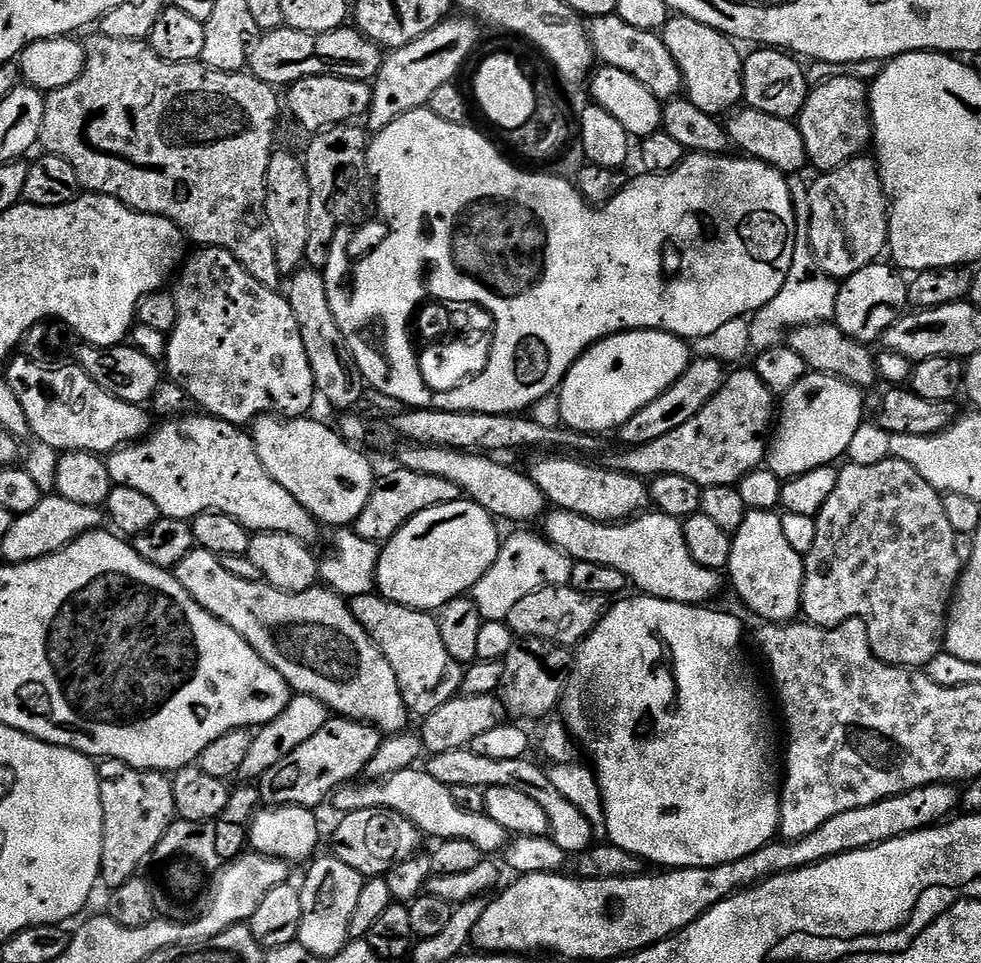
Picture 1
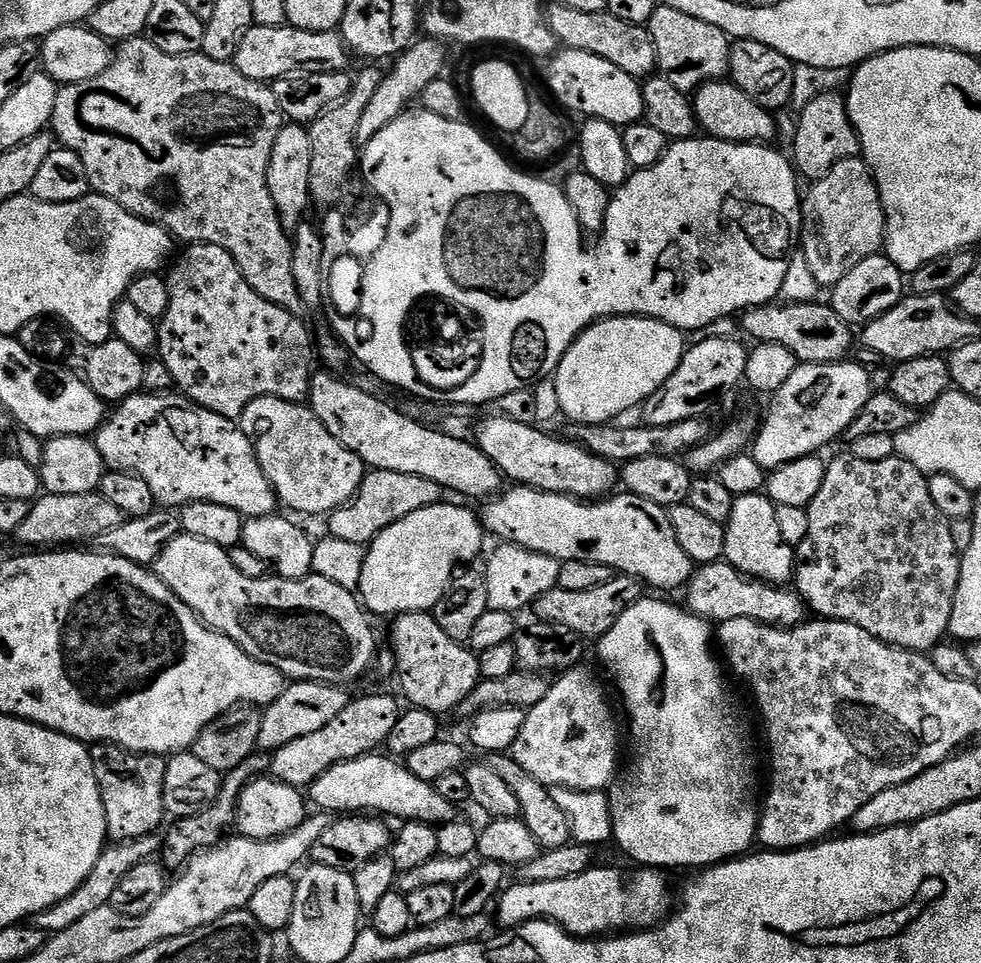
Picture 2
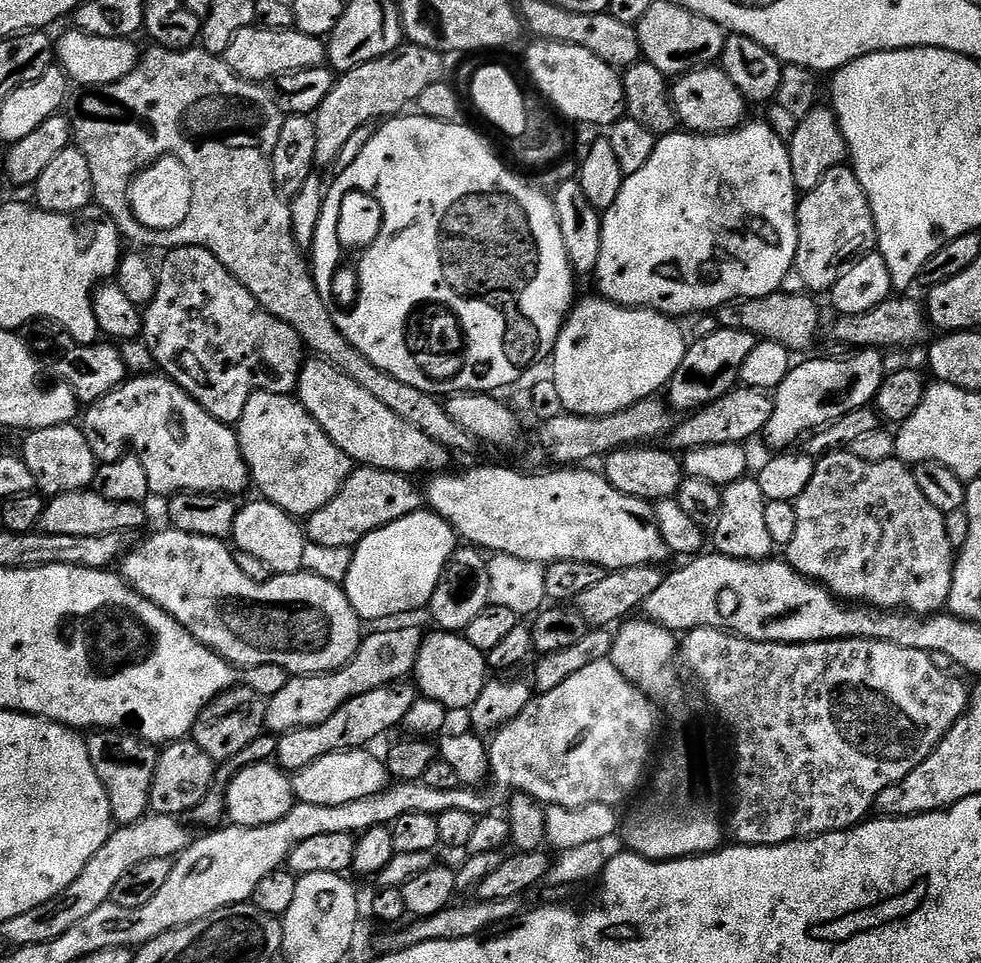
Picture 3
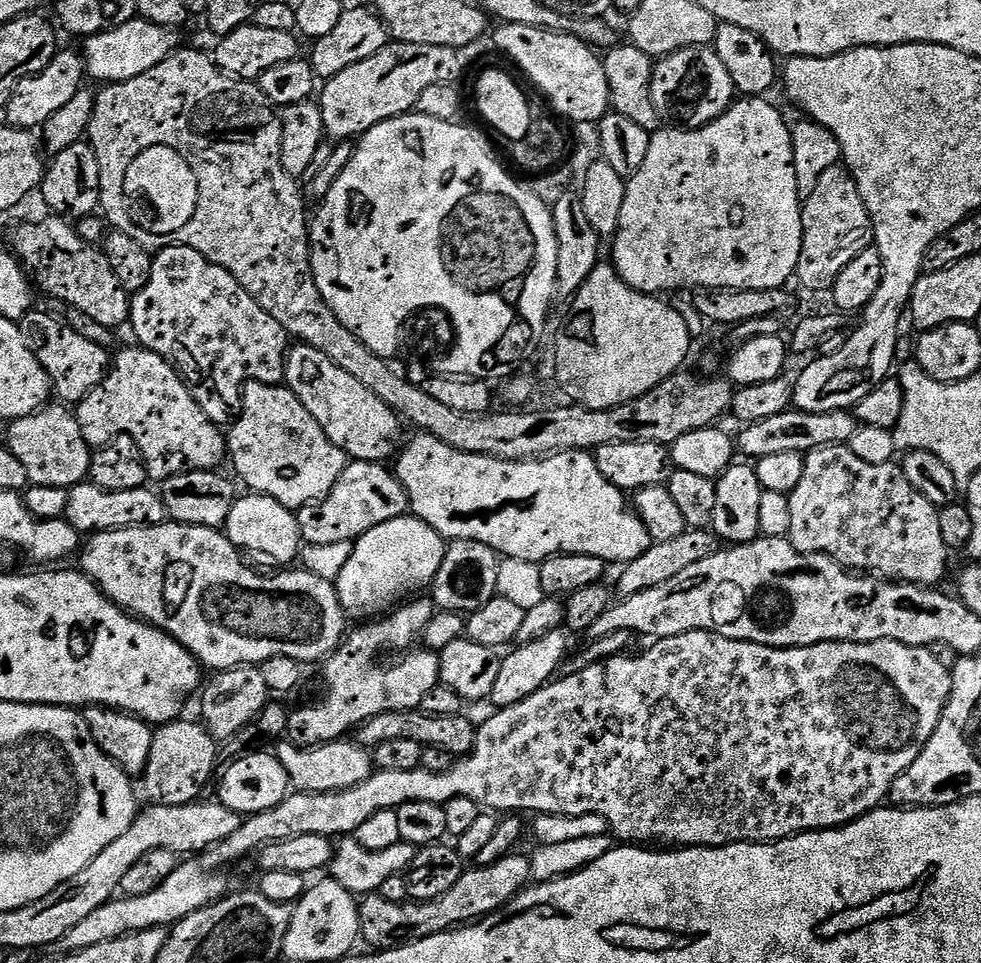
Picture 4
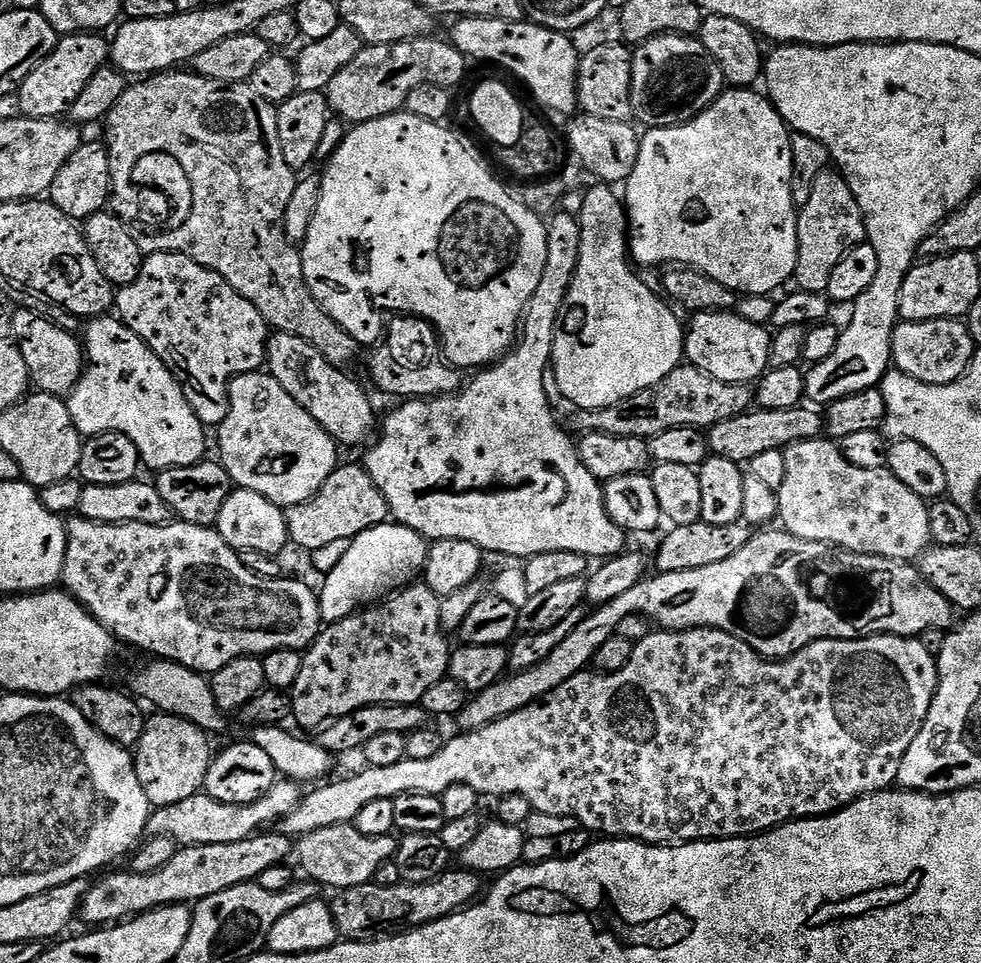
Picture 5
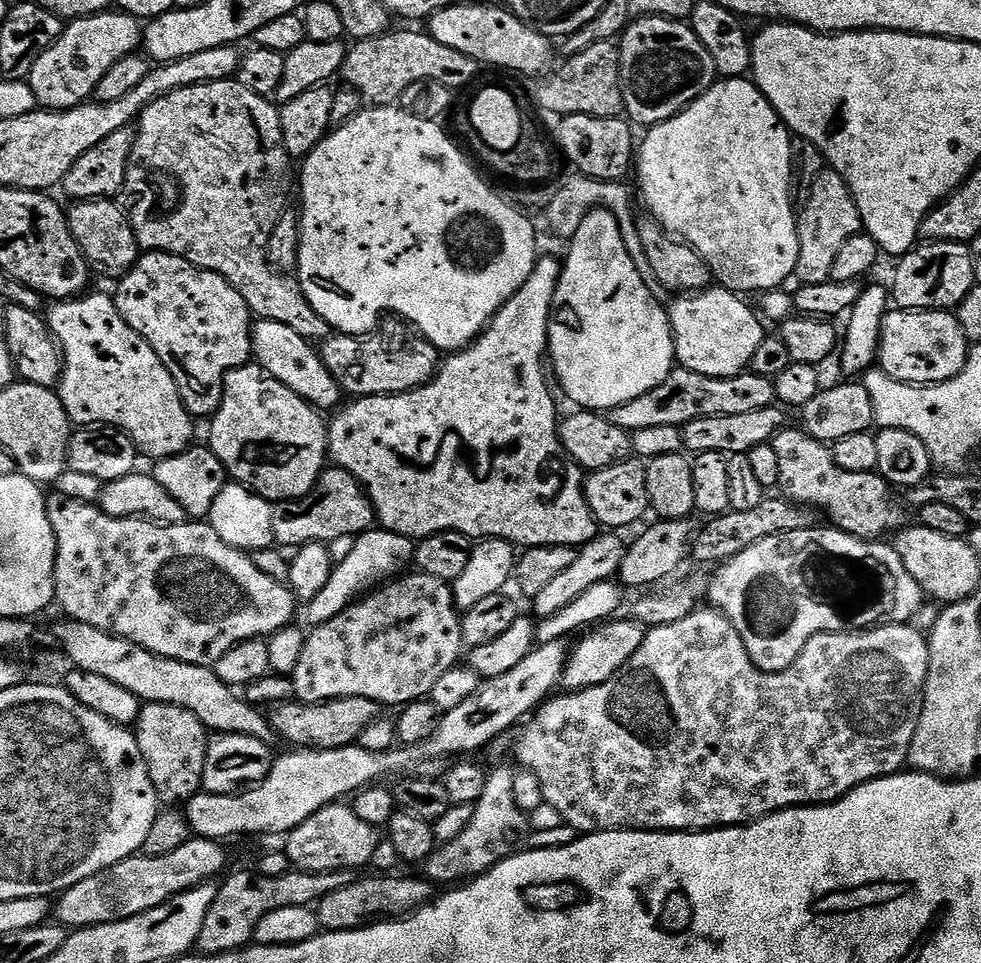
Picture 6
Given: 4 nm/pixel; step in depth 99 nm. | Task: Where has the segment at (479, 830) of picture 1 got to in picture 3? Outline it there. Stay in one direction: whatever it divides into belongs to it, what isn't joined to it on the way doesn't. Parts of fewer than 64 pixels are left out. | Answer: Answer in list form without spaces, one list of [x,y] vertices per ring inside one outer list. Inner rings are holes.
[[[368,750],[331,752],[318,762],[310,762],[294,774],[294,796],[299,803],[316,806],[346,806],[346,802],[358,802],[358,798],[370,798],[389,787],[388,765],[383,759],[371,756]]]

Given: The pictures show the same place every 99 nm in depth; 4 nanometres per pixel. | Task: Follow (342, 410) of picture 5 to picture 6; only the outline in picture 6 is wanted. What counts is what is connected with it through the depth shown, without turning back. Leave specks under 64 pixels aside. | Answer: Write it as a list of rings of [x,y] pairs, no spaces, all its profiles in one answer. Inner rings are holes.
[[[257,319],[252,325],[251,348],[253,359],[267,375],[294,390],[314,408],[327,412],[341,405],[344,392],[335,373],[325,366],[317,349],[288,326],[273,320]]]

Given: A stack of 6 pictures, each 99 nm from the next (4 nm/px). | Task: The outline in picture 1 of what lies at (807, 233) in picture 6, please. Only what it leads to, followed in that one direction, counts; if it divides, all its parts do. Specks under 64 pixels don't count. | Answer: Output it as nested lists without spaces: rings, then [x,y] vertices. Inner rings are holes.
[[[861,154],[842,166],[831,168],[830,171],[817,175],[817,180],[811,181],[809,244],[816,255],[821,269],[835,278],[847,278],[858,274],[866,266],[877,263],[880,255],[885,255],[888,247],[888,218],[890,215],[890,201],[884,190],[884,183],[880,177],[880,169],[875,159]]]

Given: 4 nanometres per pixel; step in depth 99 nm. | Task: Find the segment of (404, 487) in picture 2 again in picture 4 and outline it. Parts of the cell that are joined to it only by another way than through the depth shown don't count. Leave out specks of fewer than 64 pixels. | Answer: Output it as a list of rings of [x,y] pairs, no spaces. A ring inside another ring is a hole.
[[[374,461],[349,462],[342,470],[338,482],[334,482],[330,494],[296,512],[301,541],[305,545],[314,546],[327,546],[338,542],[353,543],[362,534],[374,530],[374,526],[382,526],[382,522],[390,522],[405,515],[409,511],[408,495],[395,473],[389,469],[387,472],[386,468],[383,463]]]

